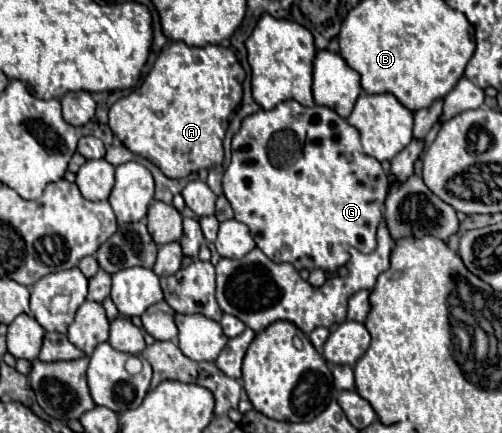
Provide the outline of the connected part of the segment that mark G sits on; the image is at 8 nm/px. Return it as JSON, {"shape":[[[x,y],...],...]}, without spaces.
{"shape":[[[295,100],[281,102],[273,110],[259,110],[243,120],[241,130],[233,136],[231,164],[223,174],[223,194],[235,212],[235,220],[249,226],[249,232],[251,232],[257,248],[261,248],[267,258],[271,258],[277,264],[291,264],[297,272],[301,272],[301,270],[311,272],[311,270],[321,268],[325,274],[335,274],[339,268],[343,268],[349,262],[349,248],[357,248],[359,252],[373,252],[375,250],[375,234],[377,234],[377,228],[383,220],[383,204],[385,204],[387,190],[389,190],[387,172],[383,170],[381,162],[373,160],[371,156],[365,156],[361,152],[359,132],[353,126],[349,126],[345,118],[337,116],[337,112],[333,112],[331,108],[325,108],[325,106],[305,108],[305,106],[297,104]]]}

